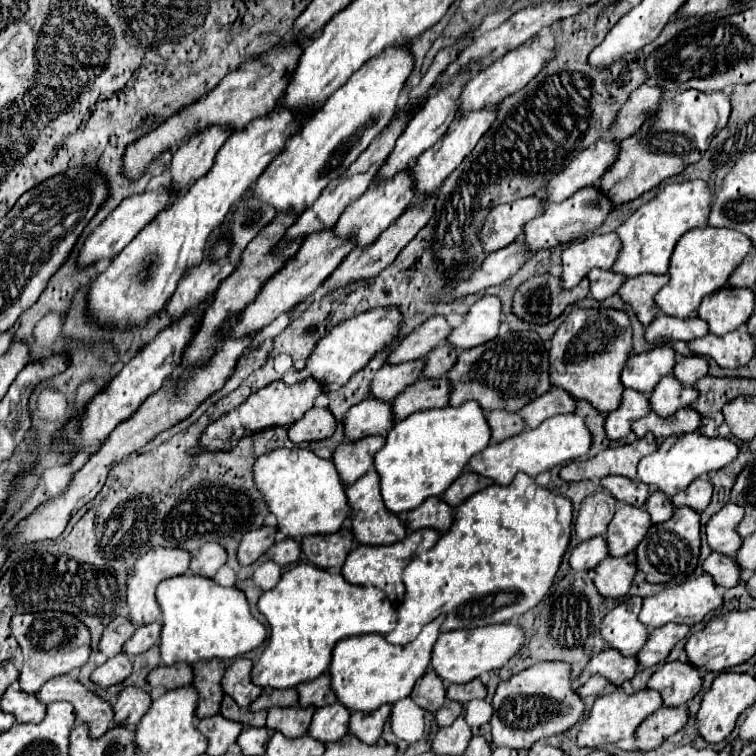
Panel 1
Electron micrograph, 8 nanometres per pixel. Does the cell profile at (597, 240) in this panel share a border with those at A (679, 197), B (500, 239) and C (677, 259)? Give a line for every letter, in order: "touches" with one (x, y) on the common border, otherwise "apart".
A: touches (619, 249)
B: apart
C: apart

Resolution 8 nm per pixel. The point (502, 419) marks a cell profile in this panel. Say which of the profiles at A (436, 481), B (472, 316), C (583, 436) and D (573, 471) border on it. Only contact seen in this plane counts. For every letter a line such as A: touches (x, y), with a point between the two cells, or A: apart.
A: touches (488, 427)
B: apart
C: touches (509, 437)
D: apart

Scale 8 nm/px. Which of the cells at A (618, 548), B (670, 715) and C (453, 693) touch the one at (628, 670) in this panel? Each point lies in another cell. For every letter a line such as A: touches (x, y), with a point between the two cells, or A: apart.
A: apart
B: apart
C: apart

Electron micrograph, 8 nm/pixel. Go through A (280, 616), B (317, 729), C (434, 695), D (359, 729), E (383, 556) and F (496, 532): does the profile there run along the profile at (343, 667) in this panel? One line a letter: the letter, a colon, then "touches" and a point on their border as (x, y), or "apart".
A: touches (349, 637)
B: touches (343, 706)
C: touches (417, 681)
D: touches (371, 711)
E: apart
F: touches (417, 635)

